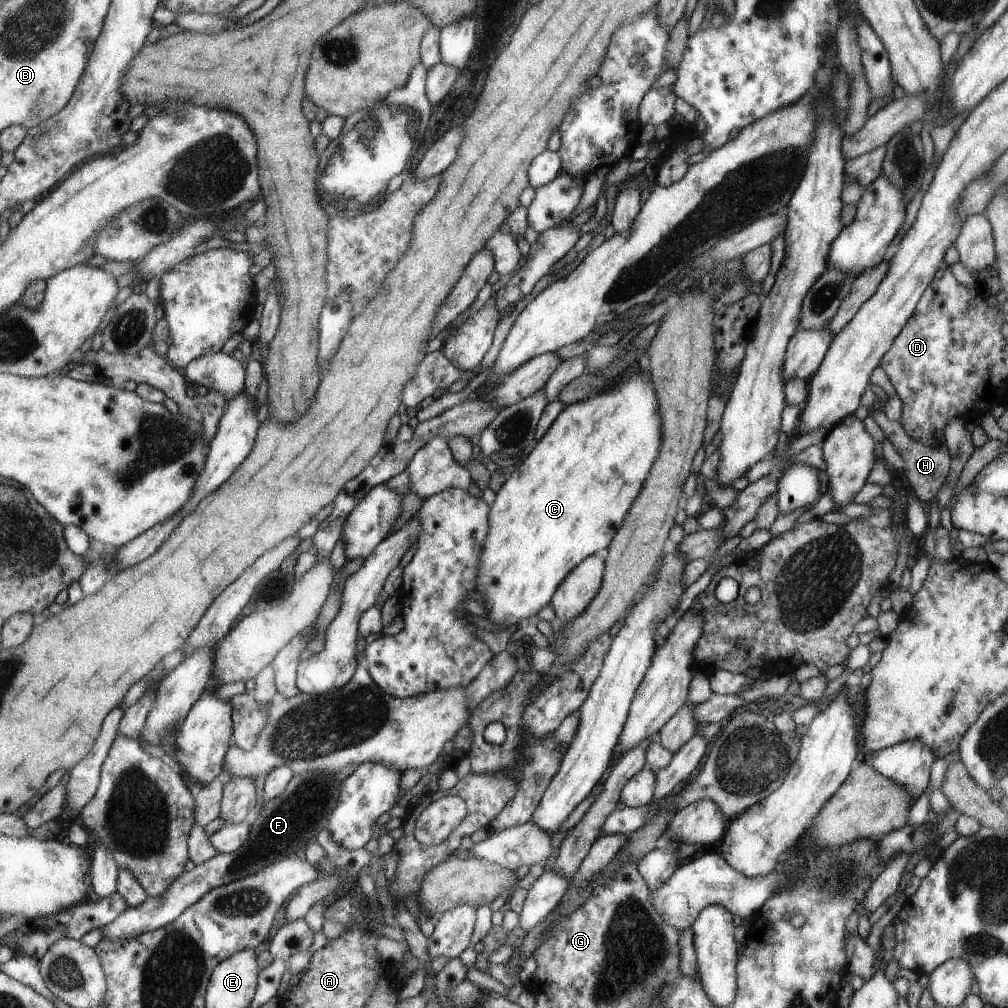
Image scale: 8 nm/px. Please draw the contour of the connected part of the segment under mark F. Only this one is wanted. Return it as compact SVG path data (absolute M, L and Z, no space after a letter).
M331 771L292 773L286 787L270 801L263 803L241 847L230 853L217 853L187 872L182 872L161 895L146 896L141 904L129 907L119 918L104 926L102 939L127 940L165 926L212 888L254 875L289 855L303 858L307 842L326 828L332 809L338 806L341 784L341 781L333 779Z

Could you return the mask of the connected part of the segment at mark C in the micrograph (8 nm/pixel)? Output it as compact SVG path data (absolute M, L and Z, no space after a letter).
M645 359L639 360L639 366L641 366L640 369L627 373L612 387L603 389L596 395L586 399L573 401L571 404L565 405L559 411L558 418L551 423L546 434L539 440L536 440L531 452L515 466L509 478L496 491L495 499L489 505L488 534L484 539L478 564L479 574L477 576L483 576L483 580L477 580L476 576L476 581L479 582L477 600L486 612L485 619L495 624L503 624L505 628L511 630L527 622L534 621L537 616L537 608L545 606L549 602L549 598L553 598L559 583L566 578L570 570L575 568L584 558L597 553L599 548L605 549L610 540L614 538L618 528L622 526L625 513L640 494L643 481L647 478L647 473L659 452L661 444L661 421L660 414L658 413L658 400Z

